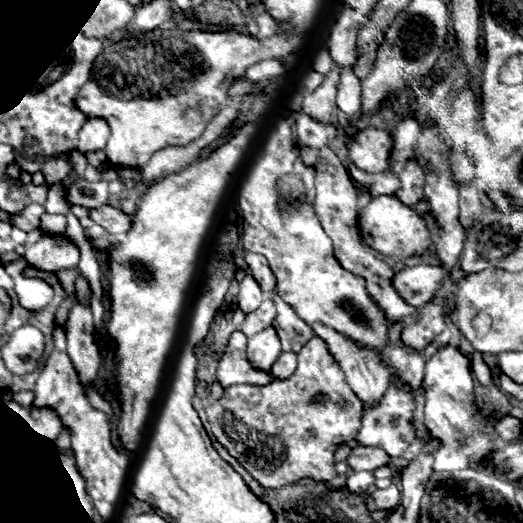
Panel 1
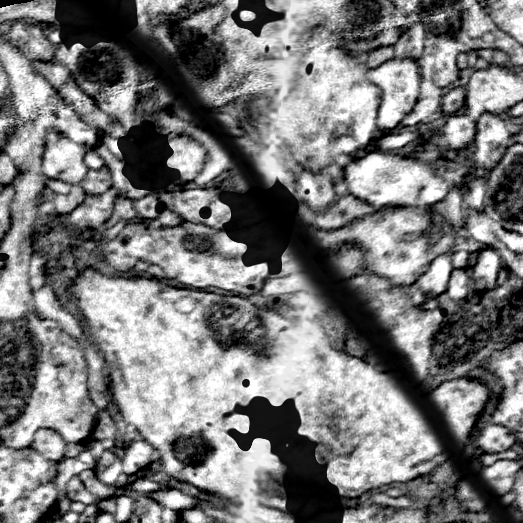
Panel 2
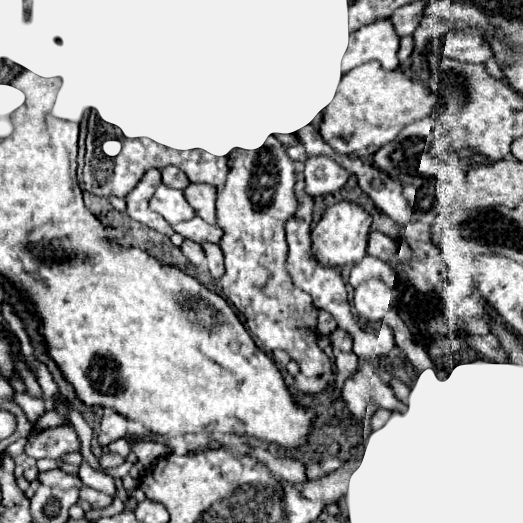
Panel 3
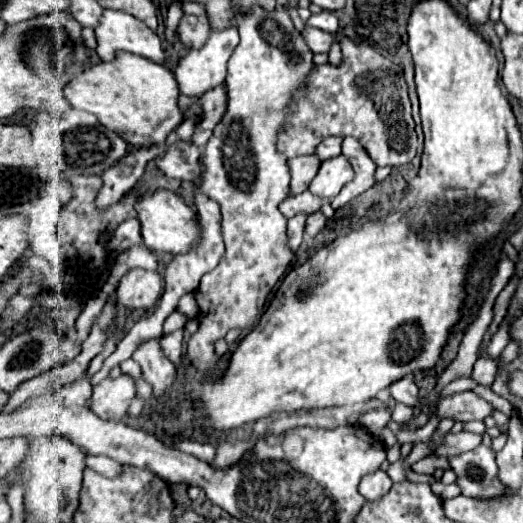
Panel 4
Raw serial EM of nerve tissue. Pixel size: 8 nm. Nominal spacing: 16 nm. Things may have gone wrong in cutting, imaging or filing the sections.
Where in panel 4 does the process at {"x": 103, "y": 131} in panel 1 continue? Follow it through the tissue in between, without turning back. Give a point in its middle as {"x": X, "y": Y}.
{"x": 377, "y": 485}

